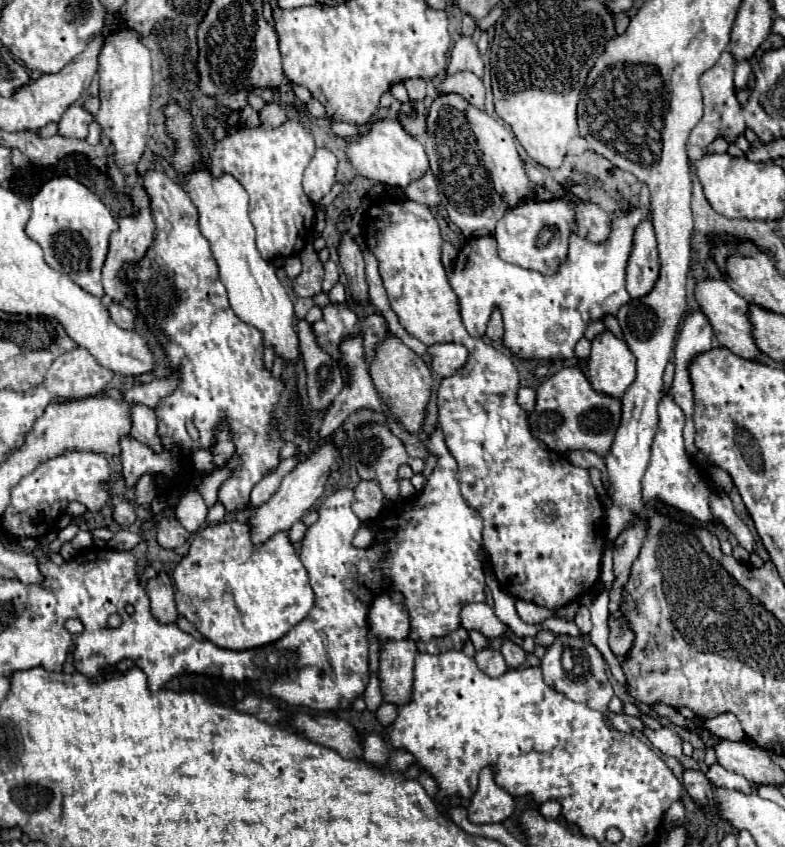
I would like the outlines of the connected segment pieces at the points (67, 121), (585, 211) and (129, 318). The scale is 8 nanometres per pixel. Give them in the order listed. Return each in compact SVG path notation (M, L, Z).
M73 104L59 120L59 134L67 138L85 138L87 128L93 120L95 118L89 112L85 112L81 104Z
M577 200L577 236L603 244L611 232L611 216L595 204L583 204Z
M107 302L107 308L109 308L111 320L119 328L125 328L125 330L133 330L135 328L135 316L133 316L133 312L127 306L123 306L119 302Z

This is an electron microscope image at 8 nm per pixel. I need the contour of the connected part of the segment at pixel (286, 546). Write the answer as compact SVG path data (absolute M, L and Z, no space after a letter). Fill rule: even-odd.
M235 520L201 528L191 542L189 554L177 564L173 580L179 614L195 624L207 640L227 650L247 650L271 644L285 636L313 608L313 590L309 586L307 570L289 540L289 532L277 532L265 544L257 546L251 542L251 526Z

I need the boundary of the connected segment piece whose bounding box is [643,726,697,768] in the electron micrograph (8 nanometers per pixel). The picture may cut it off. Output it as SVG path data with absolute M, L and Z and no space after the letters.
M663 726L659 730L651 730L644 727L643 733L650 739L654 748L660 752L677 758L684 768L697 768L697 762L693 762L691 757L683 755L681 737L671 728Z

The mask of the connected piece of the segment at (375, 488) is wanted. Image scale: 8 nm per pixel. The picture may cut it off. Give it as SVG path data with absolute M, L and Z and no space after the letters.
M361 480L355 488L355 500L353 500L353 512L363 520L369 522L377 518L385 502L385 496L375 480Z

